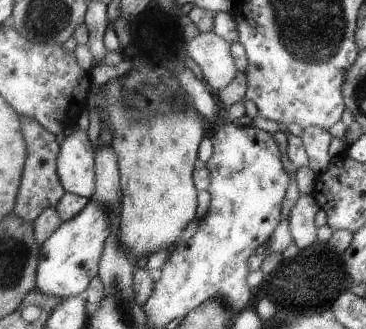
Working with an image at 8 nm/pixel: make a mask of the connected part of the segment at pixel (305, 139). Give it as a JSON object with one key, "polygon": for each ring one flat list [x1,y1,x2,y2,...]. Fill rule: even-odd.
{"polygon":[[308,126,302,129,299,136,308,154,308,166,316,175,324,172,330,164,331,157,328,154,333,136,329,129,319,126]]}

